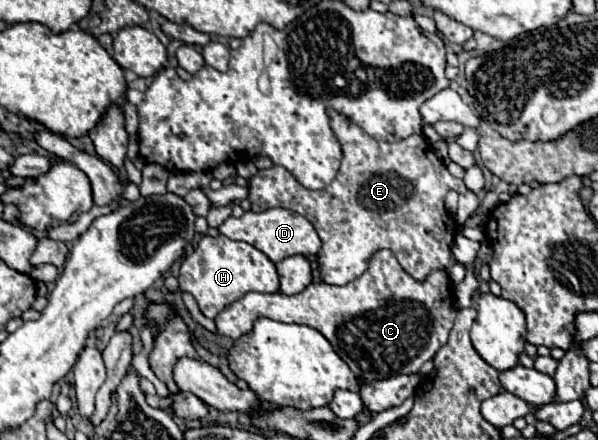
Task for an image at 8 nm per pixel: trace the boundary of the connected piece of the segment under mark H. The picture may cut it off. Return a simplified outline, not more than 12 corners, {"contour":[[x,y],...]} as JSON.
{"contour":[[202,236],[180,290],[204,316],[248,292],[278,292],[276,266],[248,242]]}

